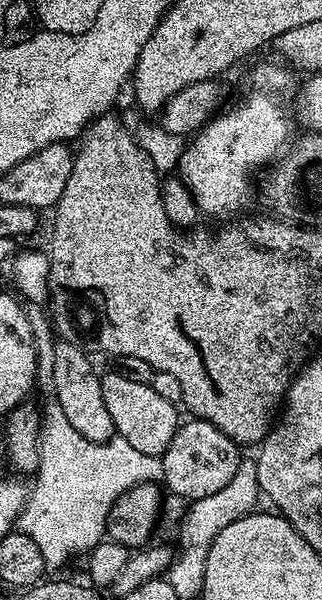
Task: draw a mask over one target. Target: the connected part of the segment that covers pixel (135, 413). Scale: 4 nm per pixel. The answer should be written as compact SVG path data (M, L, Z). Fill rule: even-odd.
M116 372L103 373L102 391L104 404L108 404L108 412L112 415L114 433L119 438L128 440L136 452L161 455L172 444L172 436L176 436L180 425L179 407L175 403L164 400L151 384L136 384L136 380L124 380Z

